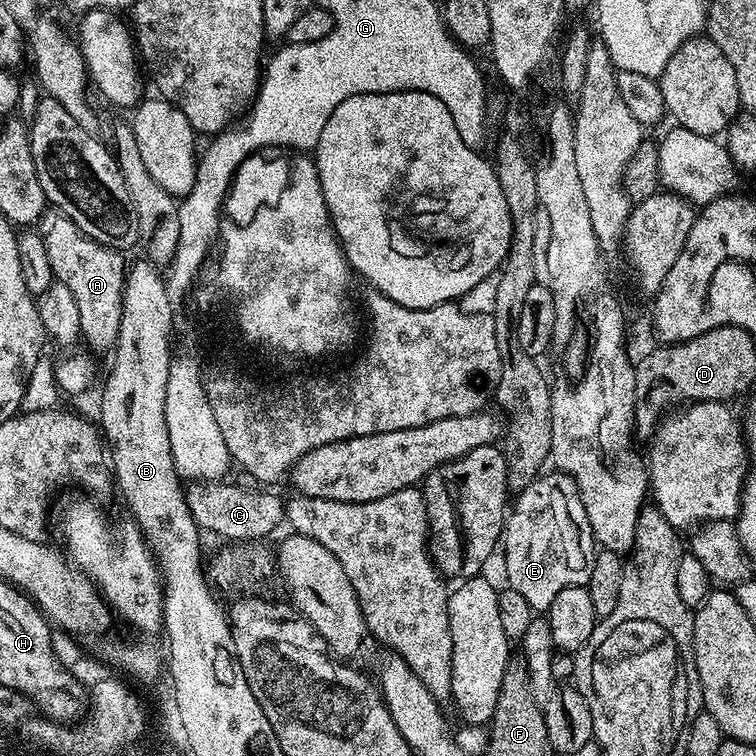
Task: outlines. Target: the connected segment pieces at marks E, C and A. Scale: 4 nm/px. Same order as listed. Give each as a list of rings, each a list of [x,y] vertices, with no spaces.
[[[559,470],[541,475],[527,484],[515,497],[510,511],[504,521],[502,533],[502,552],[504,548],[504,572],[508,575],[507,587],[518,590],[526,602],[540,614],[547,613],[548,608],[567,588],[579,588],[587,585],[590,570],[596,561],[594,541],[590,522],[586,518],[586,506],[578,494],[578,486],[571,478]]]
[[[192,482],[187,485],[184,497],[190,506],[194,522],[205,533],[213,532],[224,542],[244,542],[240,540],[260,540],[268,536],[286,520],[286,504],[272,493],[272,490],[255,492],[252,488],[239,488],[227,482]]]
[[[59,214],[45,215],[42,235],[53,277],[70,286],[70,290],[74,290],[83,343],[88,343],[100,352],[106,351],[107,348],[108,351],[115,349],[124,305],[126,263],[124,264],[123,258],[120,257],[123,255],[115,248],[107,248],[94,242],[89,236],[84,236],[82,230],[70,218]]]

